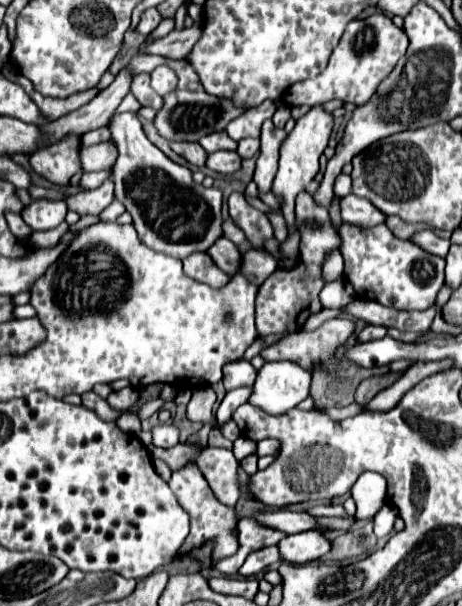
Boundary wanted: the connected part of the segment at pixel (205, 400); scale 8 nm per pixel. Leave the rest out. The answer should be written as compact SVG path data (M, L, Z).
M196 387L192 391L192 399L188 403L188 419L190 421L212 421L212 405L216 403L216 393L212 387Z

